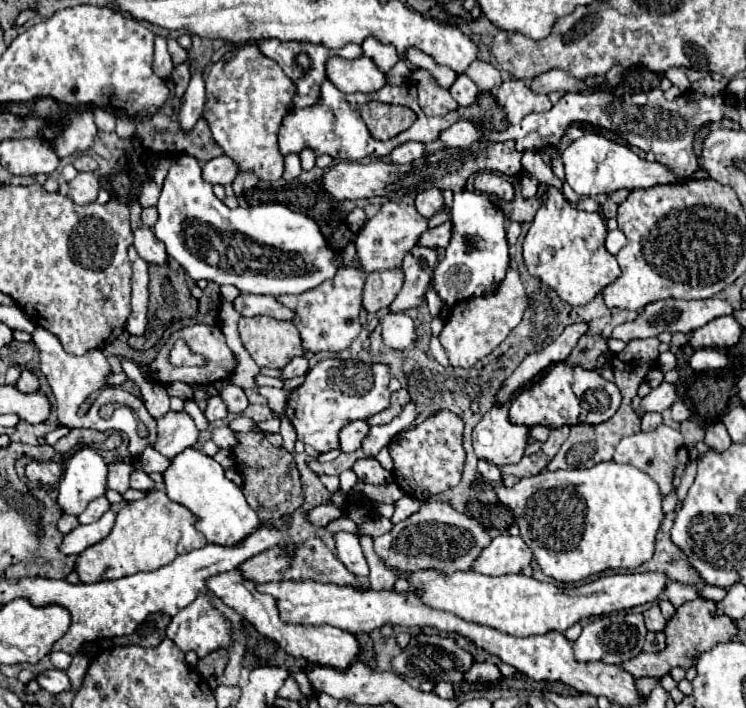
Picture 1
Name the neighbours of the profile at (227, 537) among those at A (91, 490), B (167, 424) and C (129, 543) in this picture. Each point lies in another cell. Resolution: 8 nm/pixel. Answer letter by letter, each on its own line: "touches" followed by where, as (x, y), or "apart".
A: apart
B: touches (181, 451)
C: touches (190, 511)

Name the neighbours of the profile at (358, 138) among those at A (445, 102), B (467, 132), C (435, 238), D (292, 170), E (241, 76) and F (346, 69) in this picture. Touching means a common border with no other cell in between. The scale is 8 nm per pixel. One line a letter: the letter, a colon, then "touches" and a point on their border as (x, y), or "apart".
A: touches (420, 104)
B: touches (449, 127)
C: apart
D: touches (291, 153)
E: touches (277, 135)
F: touches (355, 91)

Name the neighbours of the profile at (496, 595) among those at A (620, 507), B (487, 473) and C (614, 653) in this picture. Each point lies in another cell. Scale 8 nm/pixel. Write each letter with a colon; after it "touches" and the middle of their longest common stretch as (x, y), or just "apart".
A: touches (588, 579)
B: apart
C: touches (611, 613)

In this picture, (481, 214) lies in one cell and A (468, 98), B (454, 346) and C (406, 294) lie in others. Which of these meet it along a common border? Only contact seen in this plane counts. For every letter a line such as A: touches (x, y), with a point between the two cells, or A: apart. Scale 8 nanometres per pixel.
A: apart
B: touches (484, 295)
C: touches (431, 273)

